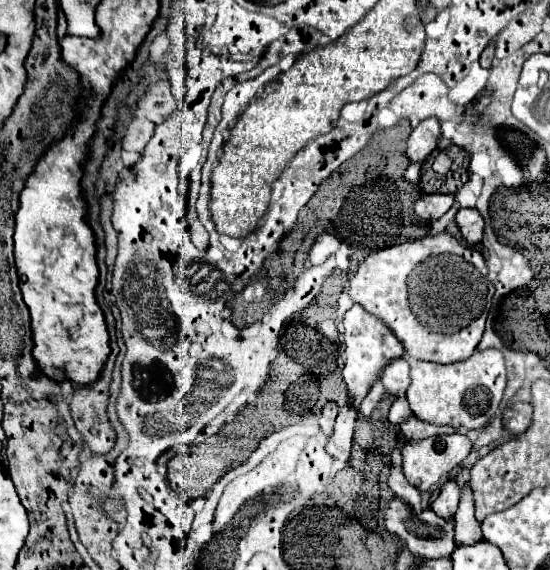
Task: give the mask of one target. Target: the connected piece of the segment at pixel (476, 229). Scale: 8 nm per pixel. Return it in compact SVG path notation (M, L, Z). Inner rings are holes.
M461 208L457 212L457 226L469 244L483 240L483 218L475 208Z

